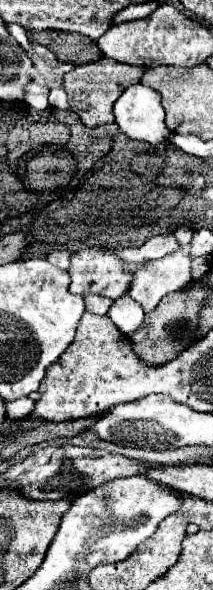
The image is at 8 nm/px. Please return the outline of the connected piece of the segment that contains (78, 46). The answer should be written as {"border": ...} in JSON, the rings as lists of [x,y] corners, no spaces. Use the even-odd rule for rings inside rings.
{"border":[[[44,30],[44,32],[30,32],[30,40],[44,44],[58,56],[58,60],[70,62],[74,66],[88,64],[88,62],[102,58],[98,44],[94,44],[90,38],[86,38],[82,34]]]}

